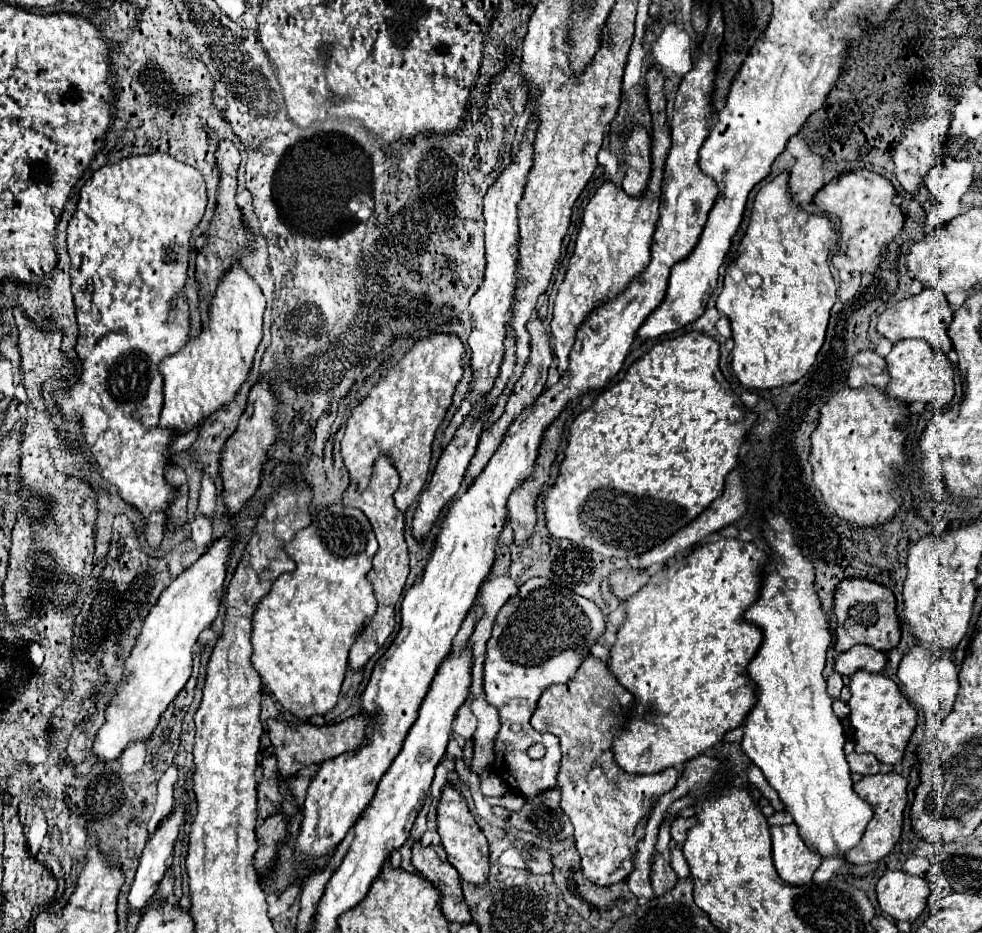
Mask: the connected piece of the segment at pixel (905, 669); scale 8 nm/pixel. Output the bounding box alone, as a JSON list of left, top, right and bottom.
[898,644,958,734]

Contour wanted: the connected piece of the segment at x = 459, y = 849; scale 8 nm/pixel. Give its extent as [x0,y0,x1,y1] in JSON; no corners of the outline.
[438,784,490,886]

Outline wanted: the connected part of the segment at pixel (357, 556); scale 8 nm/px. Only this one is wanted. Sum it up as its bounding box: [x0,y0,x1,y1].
[252,504,378,720]

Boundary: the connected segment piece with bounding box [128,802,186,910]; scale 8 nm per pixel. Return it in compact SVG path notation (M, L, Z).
M180 802L166 820L160 822L156 832L148 838L146 848L140 856L140 866L136 870L136 878L132 882L128 904L130 910L140 910L148 904L152 894L158 890L168 866L166 860L172 856L180 826L186 820L186 802Z

